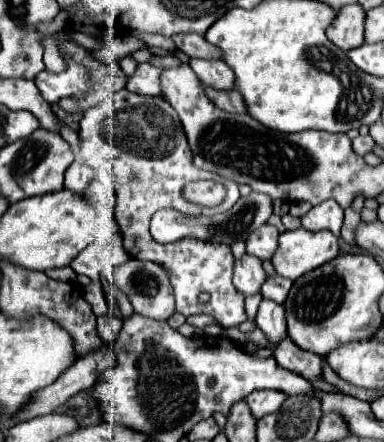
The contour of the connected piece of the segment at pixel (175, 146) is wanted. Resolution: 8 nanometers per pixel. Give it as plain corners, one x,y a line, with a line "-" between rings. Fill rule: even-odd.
126,89
114,95
114,117
112,117
112,139
110,143
118,149
114,157
116,175
116,225
122,235
124,251
130,257
142,261
154,261
170,271
170,281
176,297
176,311
182,315
208,313
224,327
236,327
248,317
244,313
244,295
232,285
234,257
226,243
202,241
202,239
178,239
172,243
158,243
150,235
150,217
164,207
178,209
186,215
216,215
234,207
238,201
238,183
232,183
216,173
202,171
192,163
192,151
184,135
178,113
162,97
134,95
-
122,135
122,143
120,143
-
212,179
228,189
228,195
218,207
198,207
182,199
182,187
188,181
-
200,293
208,293
208,303
200,303

